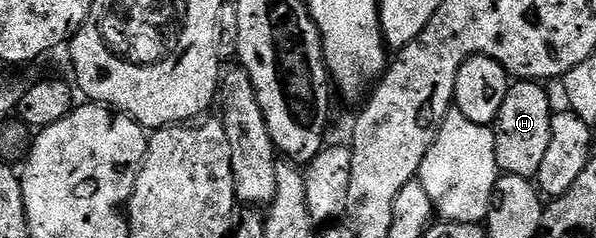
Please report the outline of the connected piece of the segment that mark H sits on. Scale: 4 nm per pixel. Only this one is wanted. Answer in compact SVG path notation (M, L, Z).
M515 81L499 101L499 112L493 124L495 152L500 172L534 180L541 169L541 160L549 150L553 106L542 82Z

